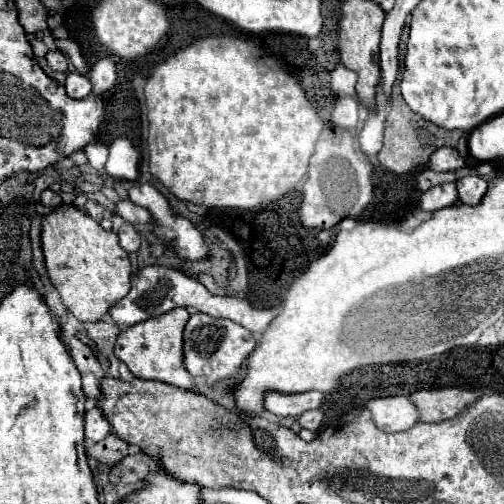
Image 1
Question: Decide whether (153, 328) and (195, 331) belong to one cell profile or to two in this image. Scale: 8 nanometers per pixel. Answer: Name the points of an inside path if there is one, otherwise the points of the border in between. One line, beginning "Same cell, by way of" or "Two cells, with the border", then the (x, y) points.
Two cells, with the border (191, 311), (190, 318), (188, 319), (188, 323), (186, 323), (183, 332), (184, 363), (186, 369), (195, 378)

